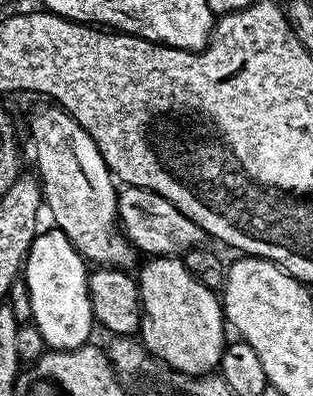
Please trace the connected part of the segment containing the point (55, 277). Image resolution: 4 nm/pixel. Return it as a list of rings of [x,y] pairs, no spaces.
[[[50,227],[33,239],[24,261],[22,280],[30,293],[32,323],[42,334],[45,346],[53,352],[80,349],[91,340],[96,325],[90,303],[87,262],[62,230]]]

